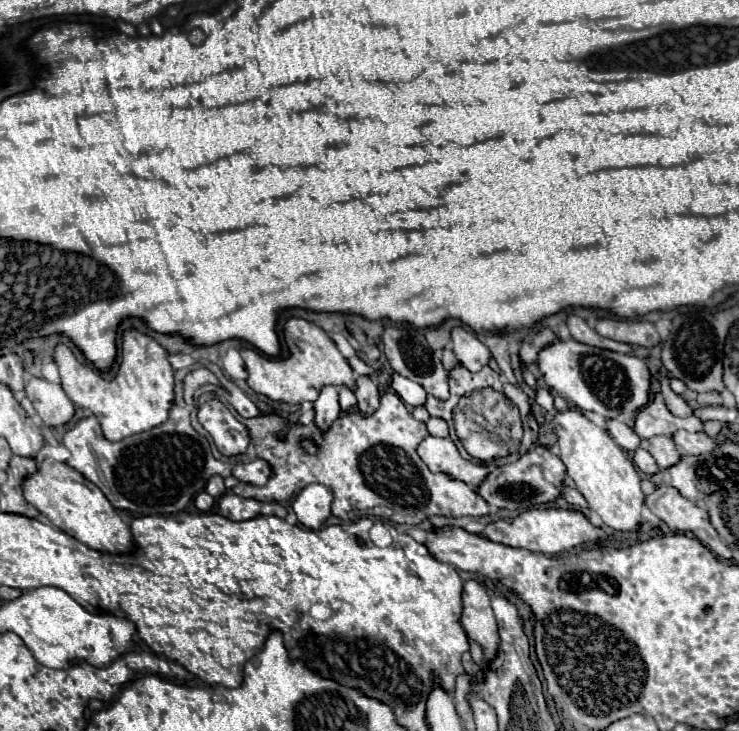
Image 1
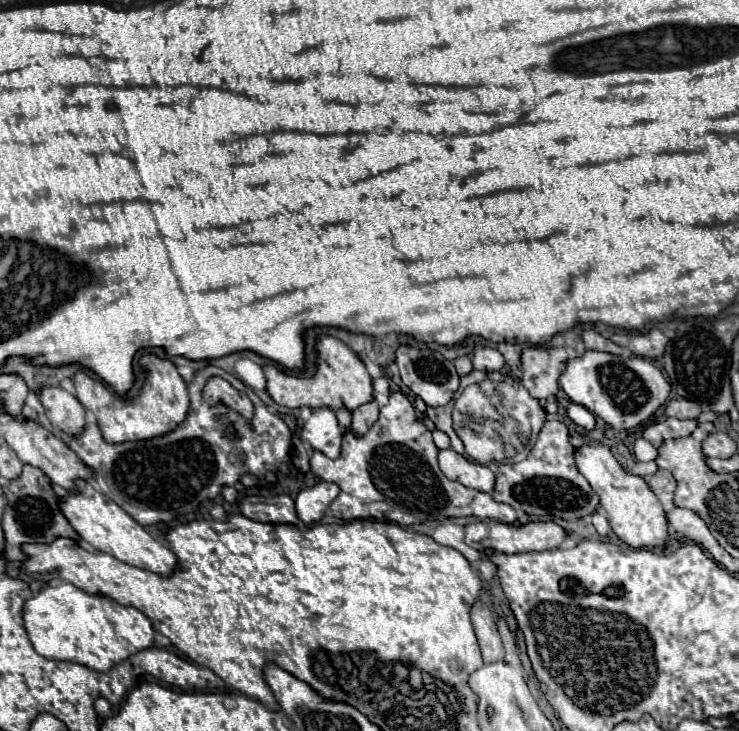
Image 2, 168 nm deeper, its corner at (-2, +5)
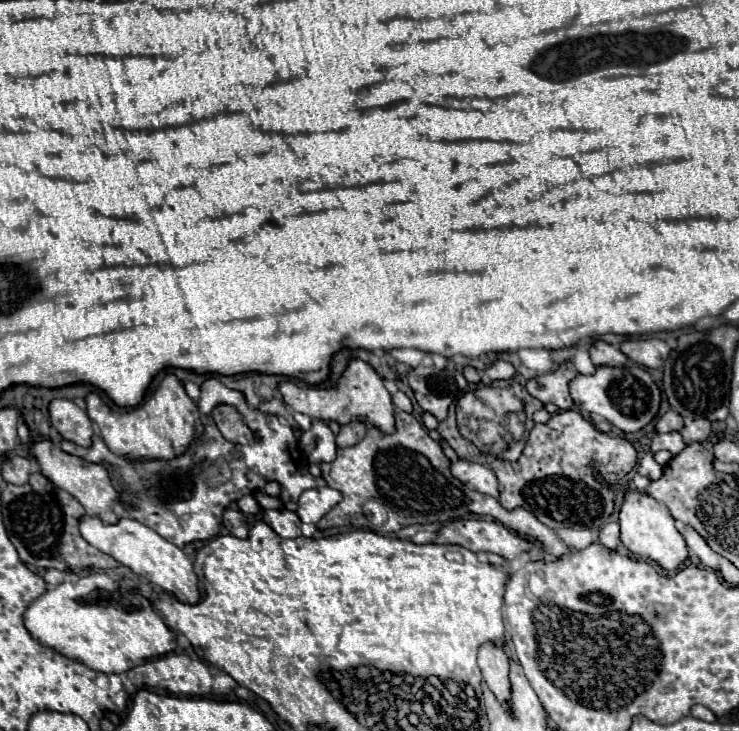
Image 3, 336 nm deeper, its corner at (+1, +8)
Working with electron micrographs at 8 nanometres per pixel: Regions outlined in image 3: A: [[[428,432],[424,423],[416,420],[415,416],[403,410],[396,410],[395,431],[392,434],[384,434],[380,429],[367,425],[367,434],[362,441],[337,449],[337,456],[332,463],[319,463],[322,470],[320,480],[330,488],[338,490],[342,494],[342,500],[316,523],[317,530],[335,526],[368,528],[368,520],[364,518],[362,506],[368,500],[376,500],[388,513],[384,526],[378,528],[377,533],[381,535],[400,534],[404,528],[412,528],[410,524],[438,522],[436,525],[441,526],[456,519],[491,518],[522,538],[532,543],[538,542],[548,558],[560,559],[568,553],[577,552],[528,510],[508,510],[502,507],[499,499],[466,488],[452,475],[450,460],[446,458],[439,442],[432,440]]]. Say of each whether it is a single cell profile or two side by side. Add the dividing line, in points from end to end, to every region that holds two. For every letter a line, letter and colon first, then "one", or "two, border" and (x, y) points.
A: one

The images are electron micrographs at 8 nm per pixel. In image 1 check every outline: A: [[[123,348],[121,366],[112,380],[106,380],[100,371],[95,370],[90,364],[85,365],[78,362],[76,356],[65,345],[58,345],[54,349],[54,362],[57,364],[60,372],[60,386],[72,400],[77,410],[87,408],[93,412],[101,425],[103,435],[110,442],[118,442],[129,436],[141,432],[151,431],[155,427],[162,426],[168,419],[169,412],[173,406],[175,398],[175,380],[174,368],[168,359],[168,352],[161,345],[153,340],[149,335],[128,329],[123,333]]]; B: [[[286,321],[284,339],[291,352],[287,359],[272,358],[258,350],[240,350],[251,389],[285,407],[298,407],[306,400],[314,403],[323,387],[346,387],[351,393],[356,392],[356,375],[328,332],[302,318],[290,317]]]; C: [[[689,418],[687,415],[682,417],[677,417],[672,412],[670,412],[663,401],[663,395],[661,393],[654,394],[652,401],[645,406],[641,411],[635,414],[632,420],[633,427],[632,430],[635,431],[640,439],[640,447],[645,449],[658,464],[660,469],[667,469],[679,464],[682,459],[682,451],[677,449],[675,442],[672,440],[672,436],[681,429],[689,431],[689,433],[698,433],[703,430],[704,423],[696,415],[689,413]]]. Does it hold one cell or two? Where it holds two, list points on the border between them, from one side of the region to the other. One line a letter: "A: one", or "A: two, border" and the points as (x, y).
A: one
B: one
C: two, border (671, 438), (667, 435), (657, 434), (640, 439)

